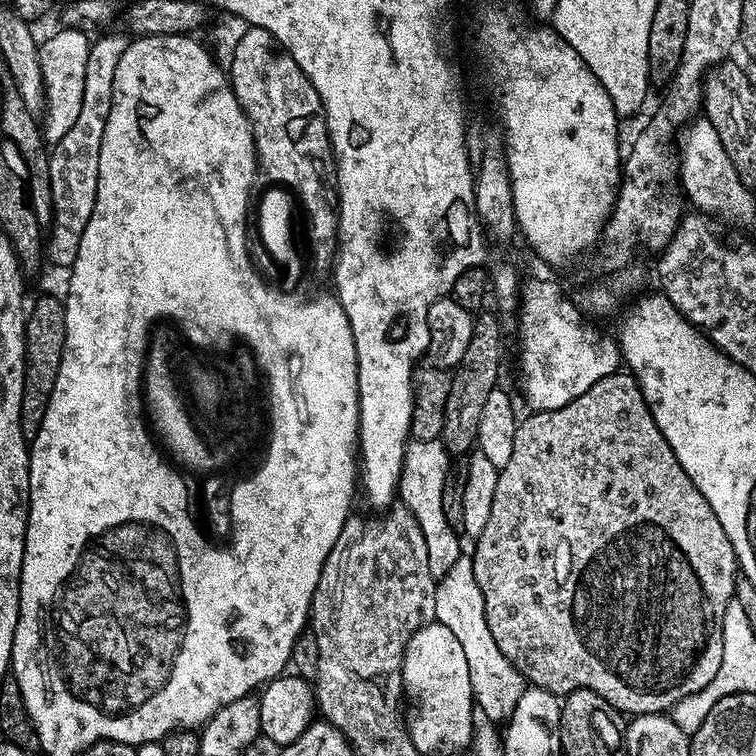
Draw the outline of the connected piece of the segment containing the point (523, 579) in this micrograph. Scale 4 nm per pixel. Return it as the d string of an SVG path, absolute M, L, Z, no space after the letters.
M618 370L590 386L586 394L578 394L574 402L566 402L558 410L532 412L521 419L514 434L514 451L510 462L500 469L498 486L494 486L494 506L486 530L475 537L476 549L470 552L474 578L482 590L484 613L489 634L498 650L513 664L529 685L545 688L563 698L579 688L596 691L610 706L623 714L647 716L664 714L682 698L710 686L718 666L722 666L722 618L726 606L736 595L738 565L736 555L718 522L718 514L710 510L710 502L690 482L686 470L674 458L670 442L658 430L644 401L636 377L627 370Z

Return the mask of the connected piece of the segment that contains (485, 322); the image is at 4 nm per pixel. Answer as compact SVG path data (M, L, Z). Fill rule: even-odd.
M484 310L475 317L473 338L462 355L460 364L452 372L450 398L446 398L446 422L442 426L444 447L453 457L463 457L473 451L478 434L478 421L482 418L482 410L486 406L486 398L498 386L496 380L500 376L500 351L504 348L504 340L500 337L500 324L496 316Z

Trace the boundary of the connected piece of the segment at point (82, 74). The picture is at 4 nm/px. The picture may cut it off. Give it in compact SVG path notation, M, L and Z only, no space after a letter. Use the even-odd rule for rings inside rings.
M61 27L48 41L39 45L42 82L44 83L44 111L42 113L42 131L49 145L54 145L74 127L78 113L82 110L82 86L86 84L86 58L90 40L87 35L73 28Z

